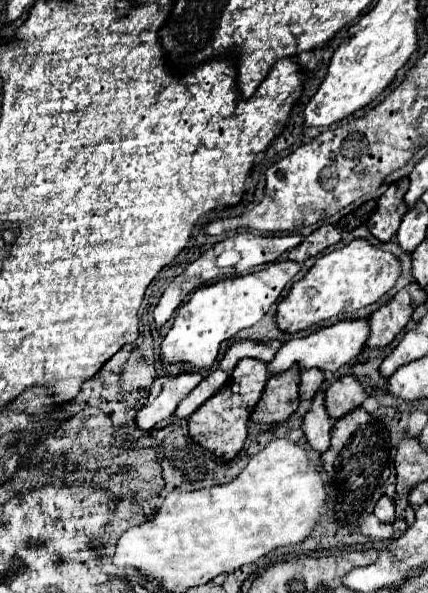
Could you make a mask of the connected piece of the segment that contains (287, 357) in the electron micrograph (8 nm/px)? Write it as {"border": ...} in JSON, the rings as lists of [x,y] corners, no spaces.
{"border":[[[340,320],[332,326],[326,326],[326,328],[320,328],[304,338],[298,338],[298,340],[290,340],[290,342],[284,342],[282,348],[276,352],[274,360],[268,364],[270,372],[272,374],[278,374],[278,372],[284,372],[288,368],[292,368],[294,364],[298,364],[300,368],[320,368],[320,370],[338,370],[340,366],[348,364],[354,356],[360,354],[362,346],[366,344],[368,340],[368,334],[370,334],[370,326],[366,320]]]}

